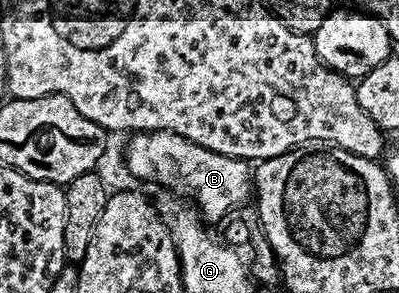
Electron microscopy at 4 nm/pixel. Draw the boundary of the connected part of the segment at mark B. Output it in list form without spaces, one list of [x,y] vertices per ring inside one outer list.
[[[142,130],[130,138],[133,139],[125,146],[125,162],[130,172],[137,178],[150,178],[177,190],[186,190],[198,202],[199,213],[206,223],[220,223],[227,215],[240,211],[241,205],[248,198],[250,201],[254,193],[251,166],[244,158],[211,152],[211,148],[203,148],[166,130]]]

